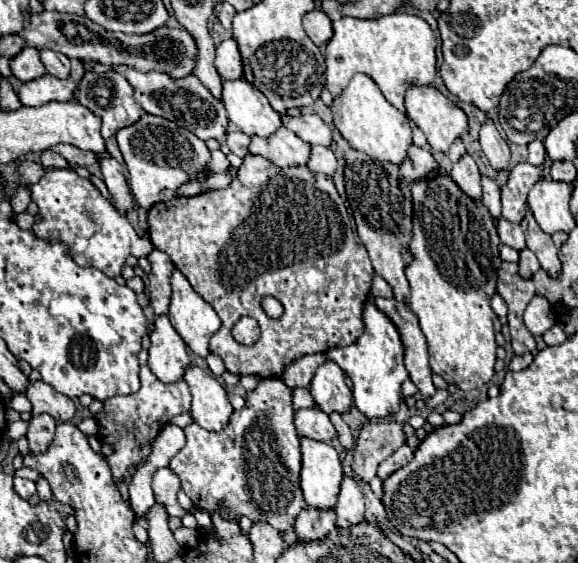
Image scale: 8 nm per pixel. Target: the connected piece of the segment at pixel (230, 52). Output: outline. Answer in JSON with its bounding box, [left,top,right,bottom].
[214,39,242,79]

